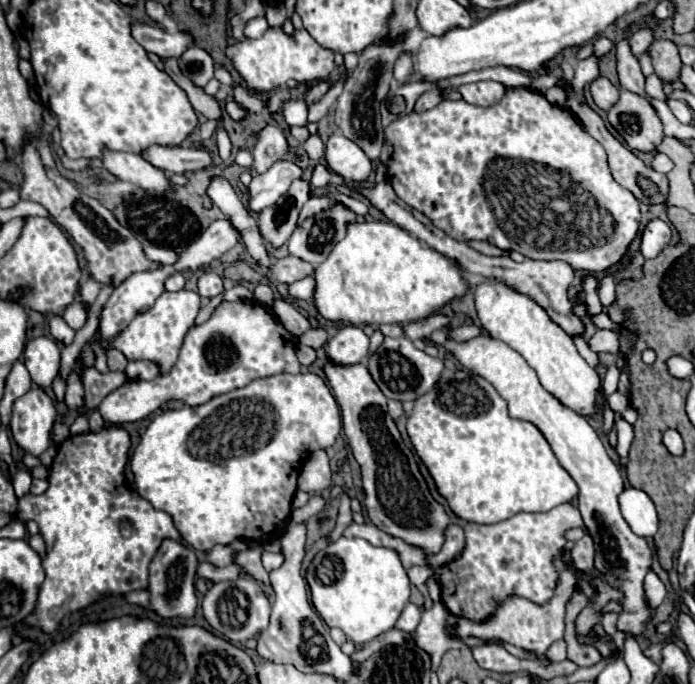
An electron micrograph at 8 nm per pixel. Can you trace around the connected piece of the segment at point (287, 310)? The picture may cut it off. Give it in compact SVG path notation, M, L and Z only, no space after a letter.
M275 300L273 304L273 312L277 316L277 320L291 332L291 334L305 334L311 324L309 320L287 300Z

